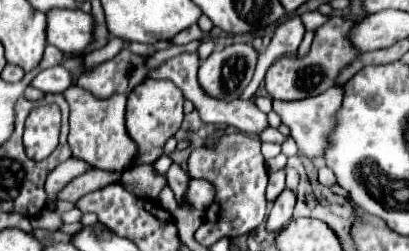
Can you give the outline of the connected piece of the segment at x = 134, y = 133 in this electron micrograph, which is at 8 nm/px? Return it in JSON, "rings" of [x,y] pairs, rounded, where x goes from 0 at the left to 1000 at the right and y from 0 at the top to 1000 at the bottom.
{"rings":[[[362,311],[337,351],[328,351],[328,367],[313,382],[308,510],[313,510],[313,534],[323,542],[323,558],[333,558],[333,574],[337,574],[333,653],[362,653],[396,622],[401,566],[416,542],[425,542],[445,494],[445,470],[450,470],[445,414],[450,414],[450,382],[445,382],[445,367],[435,367],[435,343],[421,319]]]}

